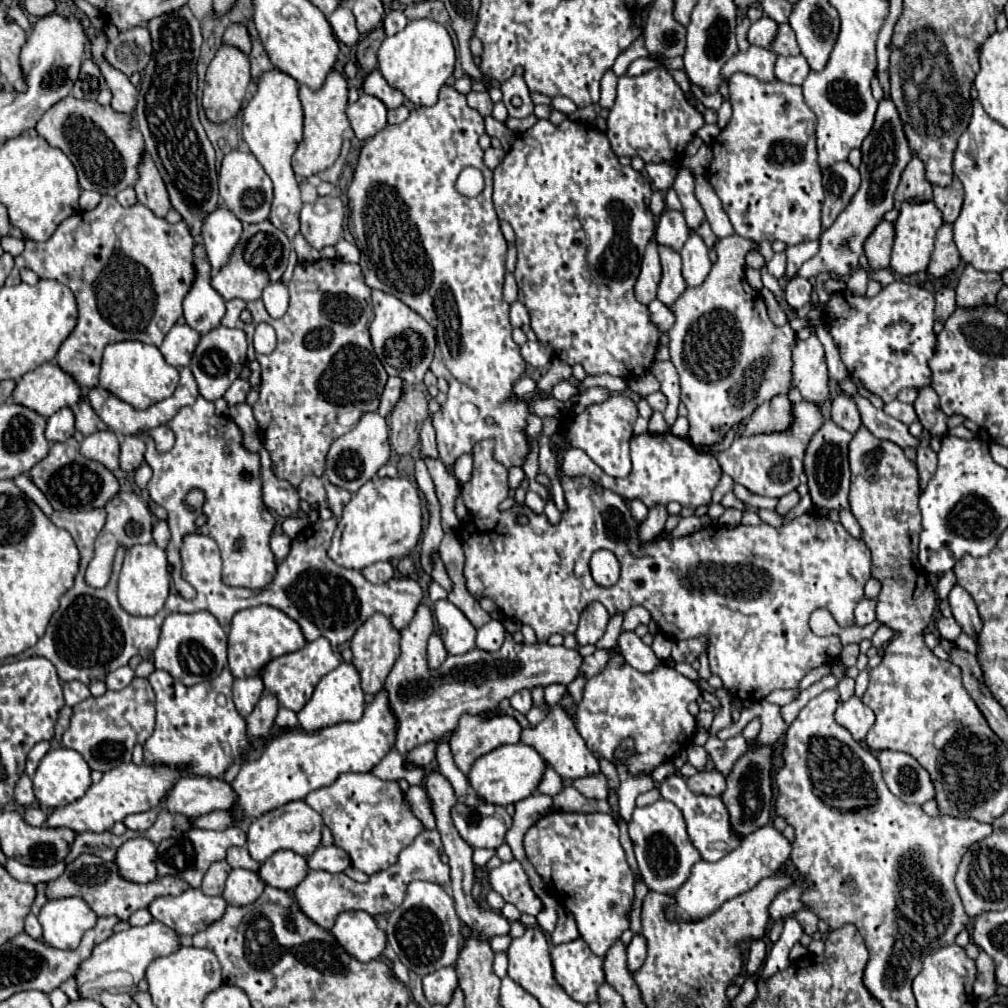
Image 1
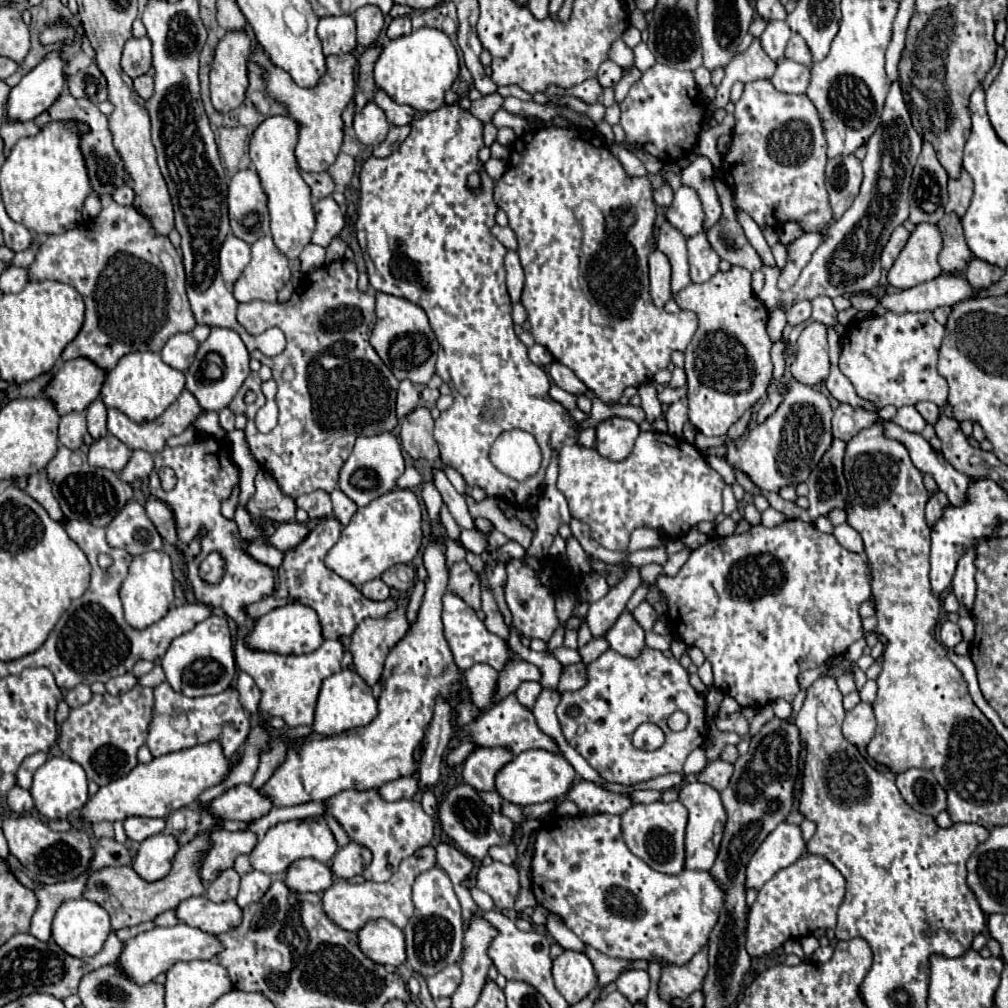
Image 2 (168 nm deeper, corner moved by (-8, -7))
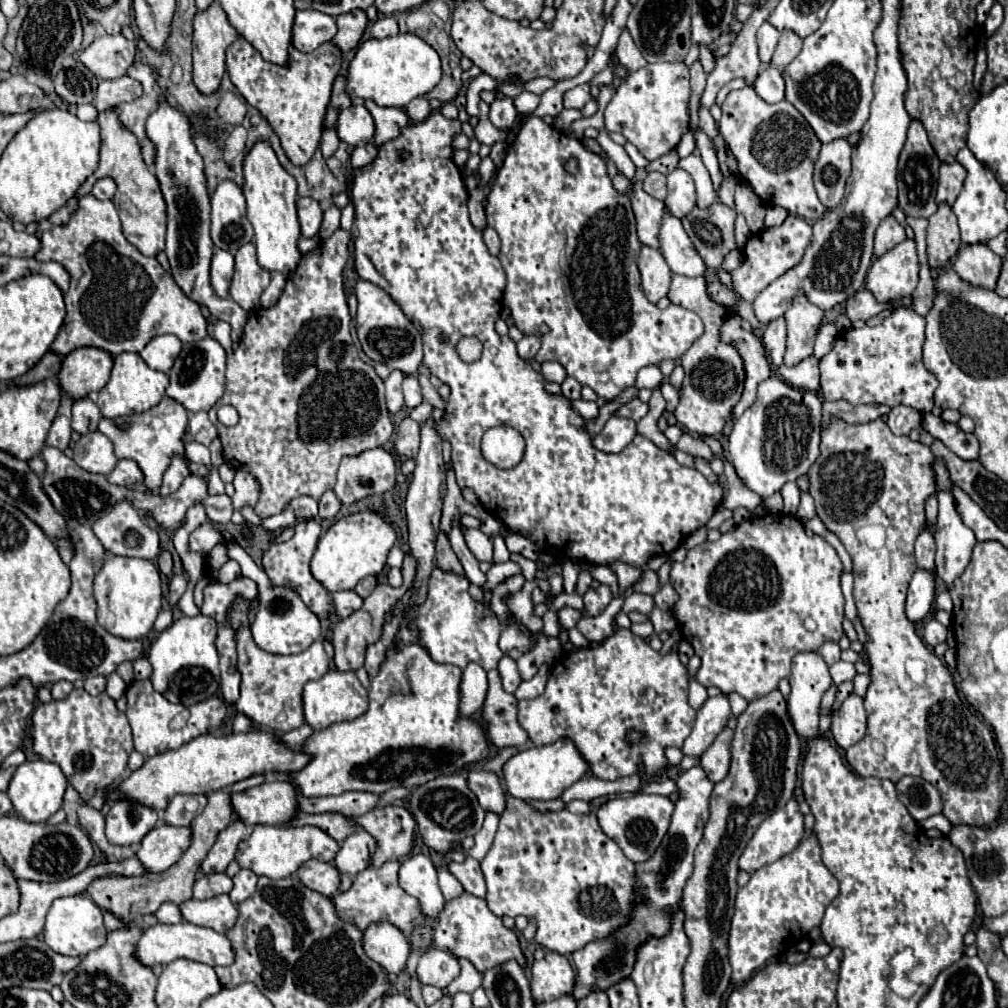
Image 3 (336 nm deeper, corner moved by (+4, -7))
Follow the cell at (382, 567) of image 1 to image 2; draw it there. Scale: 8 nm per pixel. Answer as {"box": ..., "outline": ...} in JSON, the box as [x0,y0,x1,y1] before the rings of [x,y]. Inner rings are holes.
{"box":[359,579,389,601],"outline":[[[381,579],[367,581],[365,585],[361,585],[359,591],[363,593],[363,597],[367,597],[371,601],[385,601],[389,597],[389,587]]]}

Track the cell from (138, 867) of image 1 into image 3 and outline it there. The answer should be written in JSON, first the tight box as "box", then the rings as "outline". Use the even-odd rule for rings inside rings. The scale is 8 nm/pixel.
{"box":[137,825,191,873],"outline":[[[159,825],[151,829],[137,851],[137,859],[149,873],[167,871],[185,853],[191,843],[189,827]]]}

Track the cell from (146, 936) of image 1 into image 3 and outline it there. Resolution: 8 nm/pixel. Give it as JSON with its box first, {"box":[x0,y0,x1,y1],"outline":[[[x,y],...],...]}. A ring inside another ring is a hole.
{"box":[135,921,235,967],"outline":[[[181,921],[177,925],[153,925],[147,927],[141,935],[141,939],[135,943],[135,953],[137,961],[141,961],[145,967],[153,967],[153,965],[167,965],[175,959],[191,959],[191,961],[199,961],[205,965],[231,965],[235,953],[231,949],[229,939],[223,933],[217,933],[213,929],[207,927],[199,927],[187,921]]]}

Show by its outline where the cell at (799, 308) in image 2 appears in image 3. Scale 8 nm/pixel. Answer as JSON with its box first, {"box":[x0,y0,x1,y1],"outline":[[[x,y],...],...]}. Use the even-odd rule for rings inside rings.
{"box":[763,317,787,367],"outline":[[[779,317],[771,321],[763,333],[763,345],[769,351],[771,361],[779,367],[783,363],[783,353],[785,353],[785,333],[787,333],[787,321],[785,317]]]}

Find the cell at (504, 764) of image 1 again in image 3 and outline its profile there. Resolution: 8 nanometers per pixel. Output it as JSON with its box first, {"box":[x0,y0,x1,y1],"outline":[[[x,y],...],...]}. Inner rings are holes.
{"box":[503,739,587,801],"outline":[[[559,739],[557,743],[545,747],[531,747],[519,751],[503,765],[503,779],[507,787],[507,795],[513,795],[523,801],[547,801],[557,799],[561,793],[579,781],[587,773],[587,763],[575,749],[573,741]]]}

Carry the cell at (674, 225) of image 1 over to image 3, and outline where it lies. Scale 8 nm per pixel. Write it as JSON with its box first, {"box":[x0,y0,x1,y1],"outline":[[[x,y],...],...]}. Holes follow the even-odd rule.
{"box":[665,169,695,219],"outline":[[[675,169],[667,175],[667,197],[665,205],[677,219],[687,217],[695,207],[695,185],[687,171]]]}

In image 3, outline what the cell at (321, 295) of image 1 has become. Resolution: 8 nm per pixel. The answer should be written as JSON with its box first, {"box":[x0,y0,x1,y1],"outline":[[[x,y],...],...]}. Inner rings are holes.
{"box":[209,231,393,519],"outline":[[[335,231],[333,237],[329,237],[327,241],[323,241],[315,251],[307,253],[301,257],[301,263],[297,267],[297,271],[287,279],[287,285],[279,297],[279,301],[269,307],[269,309],[261,309],[257,315],[249,315],[249,321],[245,323],[243,327],[243,337],[241,337],[241,343],[239,347],[227,357],[229,363],[227,363],[227,383],[225,383],[225,393],[223,397],[215,403],[215,407],[209,411],[209,419],[215,423],[217,431],[219,431],[219,437],[221,437],[221,443],[223,443],[223,453],[225,453],[225,461],[229,465],[233,465],[235,469],[241,469],[241,471],[247,471],[251,473],[259,485],[261,485],[261,495],[259,495],[259,505],[255,507],[255,513],[263,519],[263,517],[269,517],[269,515],[275,515],[279,511],[283,511],[289,501],[293,497],[299,497],[299,495],[309,495],[309,497],[315,497],[319,499],[325,491],[333,489],[335,485],[335,473],[337,473],[337,467],[339,467],[339,461],[343,455],[359,455],[361,451],[365,449],[371,449],[371,447],[381,447],[393,433],[393,423],[391,423],[391,417],[389,417],[389,411],[385,407],[385,385],[383,385],[383,379],[377,375],[377,371],[373,369],[373,365],[361,361],[359,357],[359,351],[353,343],[353,337],[349,333],[349,325],[351,325],[351,313],[349,313],[349,305],[347,305],[347,297],[345,297],[345,291],[343,291],[343,267],[347,263],[347,243],[351,239],[351,233],[347,231]],[[225,403],[231,403],[237,411],[239,411],[239,423],[235,427],[225,427],[219,419],[217,419],[217,409]]]}

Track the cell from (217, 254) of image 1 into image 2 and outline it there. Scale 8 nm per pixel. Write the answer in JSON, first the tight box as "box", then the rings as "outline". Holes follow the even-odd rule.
{"box":[219,235,249,289],"outline":[[[229,235],[221,247],[221,253],[219,253],[221,275],[229,289],[239,279],[239,275],[243,273],[247,263],[249,263],[249,245],[245,241]]]}

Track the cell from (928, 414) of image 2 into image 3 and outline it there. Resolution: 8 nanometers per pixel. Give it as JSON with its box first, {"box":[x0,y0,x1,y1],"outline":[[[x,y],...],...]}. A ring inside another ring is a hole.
{"box":[921,413,979,459],"outline":[[[933,413],[921,415],[921,429],[931,433],[933,437],[941,439],[961,459],[977,459],[979,457],[979,441],[975,443],[975,435],[959,431],[957,425],[951,425],[947,421],[943,421],[941,417],[935,417]]]}

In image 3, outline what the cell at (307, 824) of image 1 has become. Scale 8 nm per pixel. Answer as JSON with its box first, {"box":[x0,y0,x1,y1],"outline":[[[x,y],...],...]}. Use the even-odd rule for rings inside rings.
{"box":[235,825,339,879],"outline":[[[257,825],[251,837],[239,843],[235,859],[243,869],[251,869],[257,875],[265,875],[271,879],[283,879],[283,877],[291,877],[299,869],[299,865],[303,865],[309,859],[331,863],[337,851],[339,851],[339,843],[315,825],[305,825],[305,827]]]}

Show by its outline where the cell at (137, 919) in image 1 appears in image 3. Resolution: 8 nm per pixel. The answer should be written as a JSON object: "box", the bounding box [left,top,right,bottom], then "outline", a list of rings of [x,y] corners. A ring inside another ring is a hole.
{"box":[155,903,183,923],"outline":[[[163,903],[157,911],[155,917],[159,923],[181,923],[183,919],[179,917],[179,907],[175,903]]]}

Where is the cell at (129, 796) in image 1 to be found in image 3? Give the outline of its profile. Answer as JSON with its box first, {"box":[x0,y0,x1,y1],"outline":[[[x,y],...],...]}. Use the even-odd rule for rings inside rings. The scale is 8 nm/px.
{"box":[107,731,309,809],"outline":[[[251,731],[251,733],[233,733],[233,735],[201,735],[191,739],[187,745],[179,749],[171,749],[167,753],[159,753],[155,757],[145,759],[143,767],[133,771],[127,779],[119,781],[107,793],[109,801],[131,799],[149,809],[165,809],[169,801],[179,793],[211,793],[219,791],[235,781],[247,779],[257,773],[287,773],[301,769],[309,757],[301,751],[287,749],[285,745],[275,741],[275,733],[267,731]]]}

